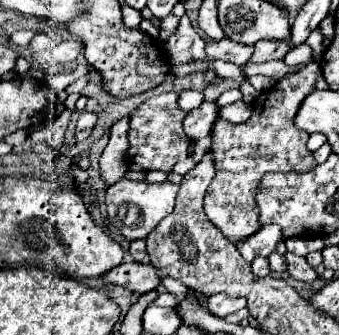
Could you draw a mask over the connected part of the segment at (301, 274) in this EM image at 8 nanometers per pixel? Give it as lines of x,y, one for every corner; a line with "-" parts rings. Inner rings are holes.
287,252
285,254
285,264
287,264
287,274
299,282
315,282
317,272
307,264
305,258

